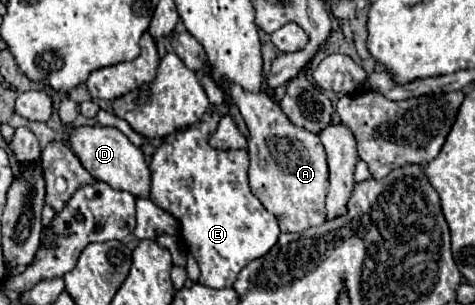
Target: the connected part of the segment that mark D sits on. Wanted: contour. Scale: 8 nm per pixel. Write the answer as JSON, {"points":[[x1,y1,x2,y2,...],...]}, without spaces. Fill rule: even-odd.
{"points":[[77,127,69,139,71,149,83,163,83,167,97,179,109,183,113,189,123,189,135,197,149,197,151,191,151,171,145,161,145,155,135,147,117,127]]}

